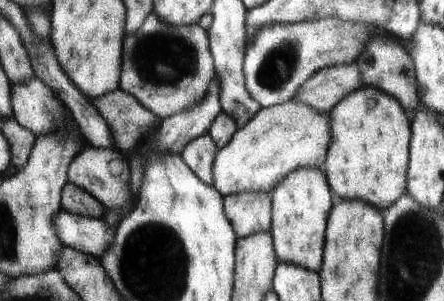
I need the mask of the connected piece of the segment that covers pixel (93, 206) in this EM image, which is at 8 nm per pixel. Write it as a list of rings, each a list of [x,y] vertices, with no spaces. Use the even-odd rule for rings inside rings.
[[[70,182],[65,184],[62,191],[61,204],[68,212],[78,216],[102,219],[105,212],[104,205],[97,197]]]

